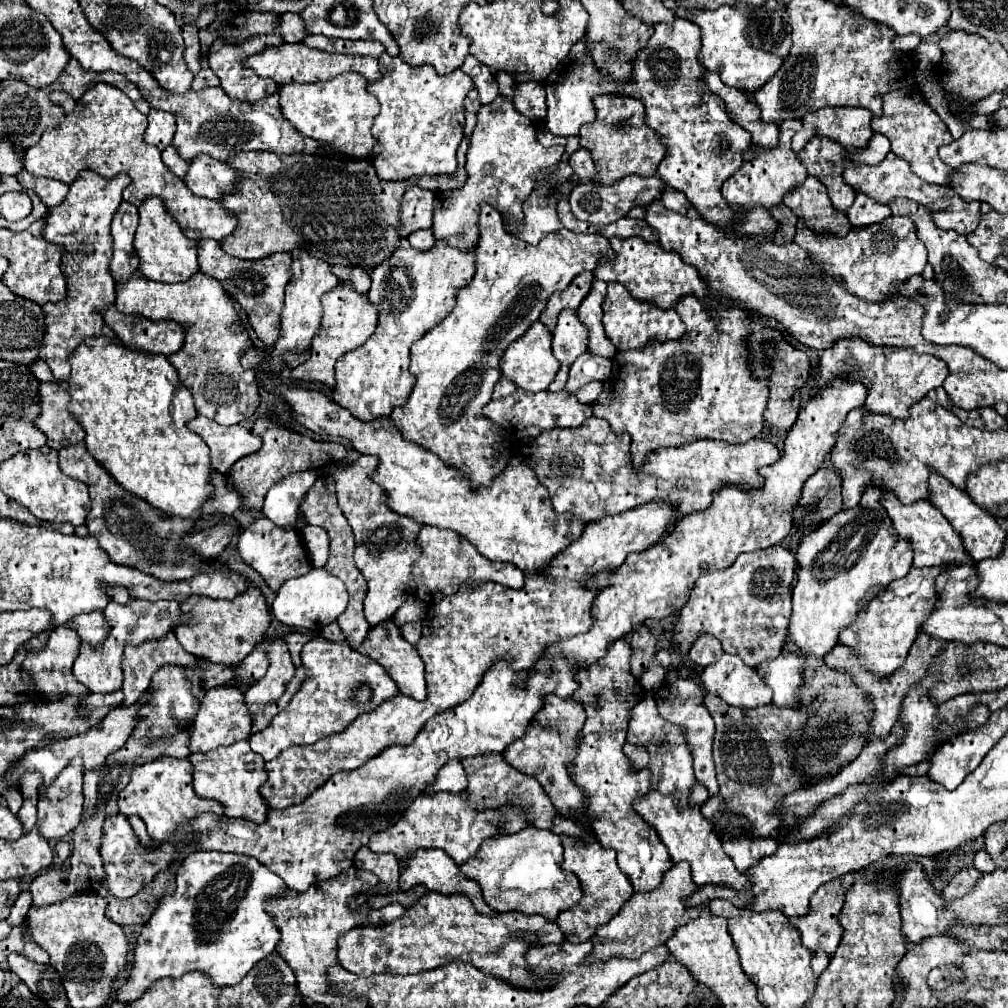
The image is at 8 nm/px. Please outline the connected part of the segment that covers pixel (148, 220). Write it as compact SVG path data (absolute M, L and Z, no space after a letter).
M158 197L144 199L142 205L138 207L138 215L140 215L140 225L136 229L134 247L140 257L142 275L146 279L162 283L188 281L198 271L198 259L196 259L198 243L182 233L178 221L172 215L168 215L168 209L164 207L162 201L158 201Z

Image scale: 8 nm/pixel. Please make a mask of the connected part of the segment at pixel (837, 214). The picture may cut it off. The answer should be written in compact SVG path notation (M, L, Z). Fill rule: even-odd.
M808 177L804 183L796 185L792 195L784 197L784 205L790 207L794 215L804 217L808 221L808 227L818 233L846 237L850 231L846 213L832 207L826 187L816 177Z

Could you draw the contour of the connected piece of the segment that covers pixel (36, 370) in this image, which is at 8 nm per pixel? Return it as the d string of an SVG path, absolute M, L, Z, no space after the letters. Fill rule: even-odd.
M36 359L34 363L30 363L30 371L38 377L38 381L54 381L48 365L44 365L42 359Z

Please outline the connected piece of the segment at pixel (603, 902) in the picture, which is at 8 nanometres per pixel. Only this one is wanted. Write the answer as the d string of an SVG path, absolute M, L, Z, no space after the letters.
M556 813L556 817L552 819L550 831L554 831L556 835L562 837L562 845L564 845L562 867L572 871L580 879L582 893L584 893L580 903L574 909L562 911L556 917L556 923L568 941L582 943L594 935L598 925L604 925L620 911L620 907L634 895L634 889L632 889L632 883L628 881L628 877L616 865L616 851L604 849L596 841L592 829L590 827L584 829L584 825L580 825L580 819L574 813L570 813L568 817L562 817L560 813Z

